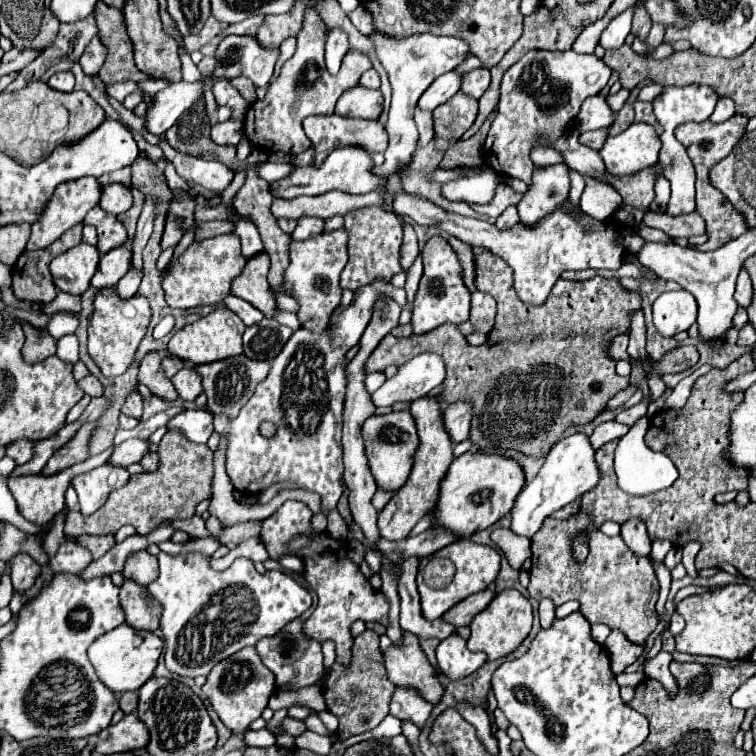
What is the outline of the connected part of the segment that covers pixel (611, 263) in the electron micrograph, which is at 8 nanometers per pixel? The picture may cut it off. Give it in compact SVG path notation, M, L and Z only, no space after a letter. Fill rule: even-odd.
M386 183L378 187L378 191L386 189L386 193L392 197L392 209L396 215L410 217L418 225L434 225L448 235L472 245L472 247L484 247L504 259L512 271L514 271L514 287L524 303L530 305L540 305L546 301L552 285L558 281L562 271L580 271L580 269L618 269L622 265L622 255L626 253L620 245L614 243L614 237L622 229L614 219L610 223L606 221L596 221L584 213L580 213L578 205L566 203L568 211L554 211L546 219L542 219L536 227L524 227L524 225L514 225L508 231L500 231L494 225L480 221L480 219L468 219L456 213L442 211L438 205L410 195L406 191L392 193ZM574 211L580 213L580 219L574 217Z

